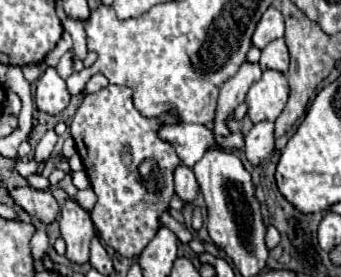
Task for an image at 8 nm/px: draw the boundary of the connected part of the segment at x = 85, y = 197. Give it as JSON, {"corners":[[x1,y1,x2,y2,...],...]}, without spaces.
{"corners":[[87,187,87,189,79,189,77,195,75,195,75,199,77,199,77,203,79,203,81,207,85,207,87,211,91,211,93,205,95,205,95,199,97,199,97,197,95,197,93,189]]}

